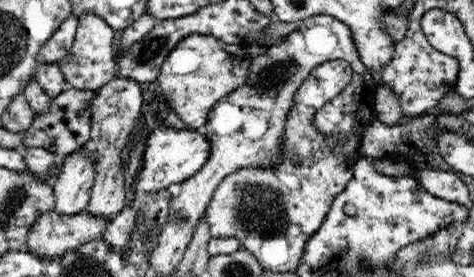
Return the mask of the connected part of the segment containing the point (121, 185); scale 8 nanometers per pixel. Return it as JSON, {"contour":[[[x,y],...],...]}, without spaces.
{"contour":[[[119,76],[98,88],[94,94],[96,95],[89,108],[92,112],[91,144],[96,151],[96,177],[85,213],[103,217],[109,222],[125,206],[125,176],[121,168],[121,152],[138,124],[143,99],[139,82]]]}

